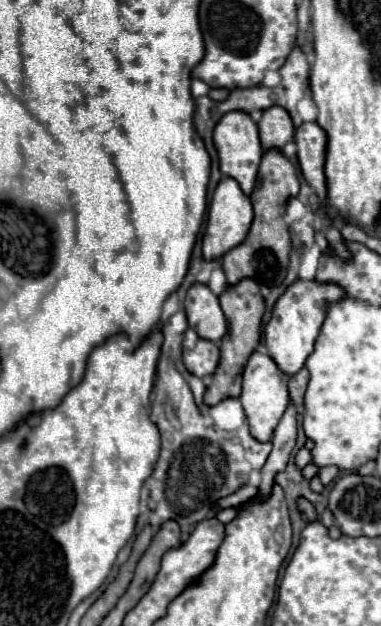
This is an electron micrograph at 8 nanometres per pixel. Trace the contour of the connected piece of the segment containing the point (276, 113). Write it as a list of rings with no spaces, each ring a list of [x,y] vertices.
[[[269,107],[263,111],[259,121],[259,139],[263,151],[269,149],[283,149],[293,139],[295,127],[289,113],[281,107]]]

